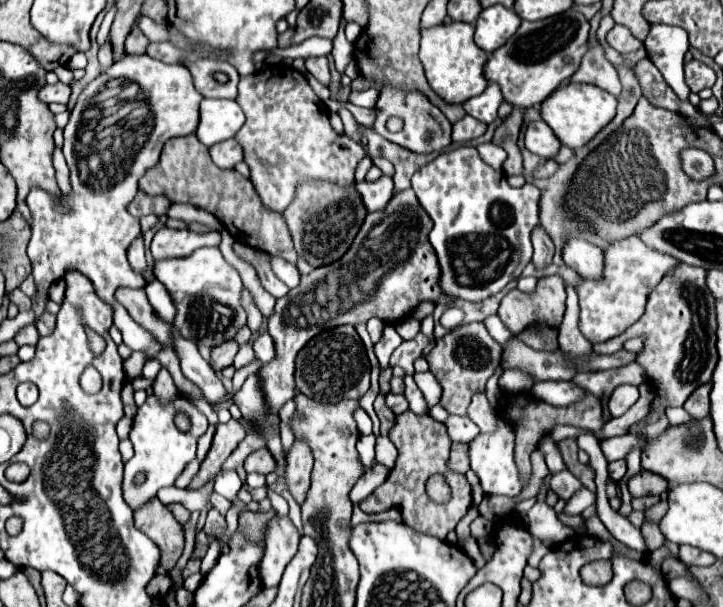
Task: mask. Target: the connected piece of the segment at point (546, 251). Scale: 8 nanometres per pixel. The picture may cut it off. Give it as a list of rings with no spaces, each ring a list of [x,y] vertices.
[[[535,228],[533,248],[535,248],[535,254],[533,254],[535,268],[541,270],[541,268],[549,266],[551,260],[553,260],[553,242],[551,242],[551,238],[547,236],[547,232],[543,228]]]

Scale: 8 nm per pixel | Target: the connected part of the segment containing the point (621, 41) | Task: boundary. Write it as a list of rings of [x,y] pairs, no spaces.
[[[615,24],[615,28],[607,34],[607,42],[621,54],[635,52],[643,46],[641,40],[635,40],[635,36],[631,36],[631,32],[625,26],[619,26],[619,24]]]

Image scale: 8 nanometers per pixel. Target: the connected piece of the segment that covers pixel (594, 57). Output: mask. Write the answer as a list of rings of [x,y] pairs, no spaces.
[[[589,42],[587,54],[583,56],[581,68],[569,78],[569,82],[573,82],[573,84],[593,84],[597,88],[611,92],[613,96],[621,96],[621,90],[623,90],[615,66],[611,66],[605,60],[603,48],[599,44],[591,44],[591,42]]]

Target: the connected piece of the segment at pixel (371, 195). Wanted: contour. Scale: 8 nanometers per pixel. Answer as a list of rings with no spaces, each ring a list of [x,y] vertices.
[[[381,176],[377,182],[359,182],[357,190],[363,196],[367,210],[377,212],[383,210],[393,196],[393,178]]]

